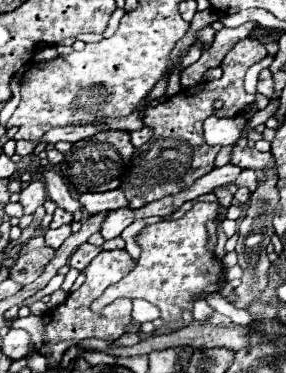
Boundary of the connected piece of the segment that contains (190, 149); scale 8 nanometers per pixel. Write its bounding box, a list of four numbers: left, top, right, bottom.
[120,38,266,208]

